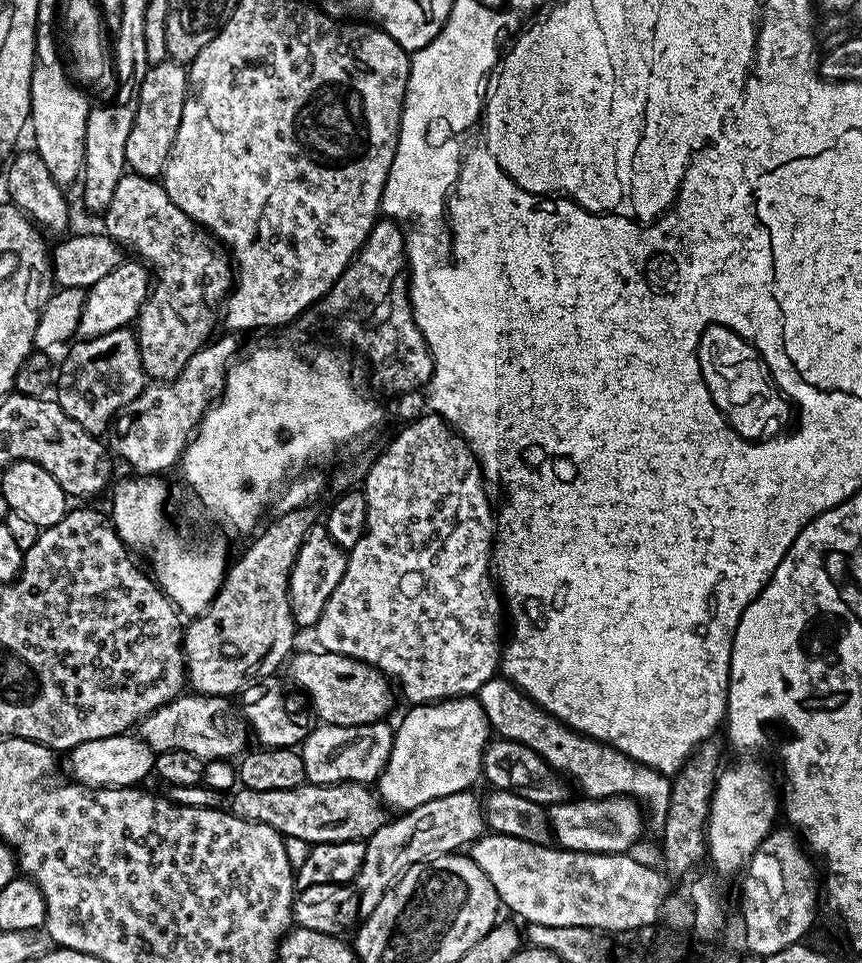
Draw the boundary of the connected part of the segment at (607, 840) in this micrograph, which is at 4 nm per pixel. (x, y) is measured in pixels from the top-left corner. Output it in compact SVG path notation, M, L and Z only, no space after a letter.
M607 796L590 800L569 798L563 804L553 804L547 809L546 819L555 843L572 852L601 852L602 854L627 853L640 840L646 816L641 805L631 796Z

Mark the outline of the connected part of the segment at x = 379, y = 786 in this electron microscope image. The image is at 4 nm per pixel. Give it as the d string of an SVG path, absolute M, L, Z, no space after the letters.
M475 695L456 696L452 700L437 700L430 704L414 704L407 710L409 712L401 718L400 725L395 725L388 764L374 784L381 801L389 809L396 808L397 813L434 802L434 798L446 798L446 794L469 791L473 787L472 783L481 779L484 751L490 739L486 712Z

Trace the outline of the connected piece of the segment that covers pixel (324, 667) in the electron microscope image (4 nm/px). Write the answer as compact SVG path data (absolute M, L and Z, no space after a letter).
M313 648L297 651L288 662L291 681L308 697L315 717L328 725L358 726L383 721L392 706L391 681L371 664Z

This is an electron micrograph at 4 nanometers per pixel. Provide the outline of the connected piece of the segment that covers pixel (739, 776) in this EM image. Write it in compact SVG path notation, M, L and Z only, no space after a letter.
M740 758L737 764L723 769L716 778L716 789L712 791L712 803L708 806L708 827L706 829L706 856L720 872L736 872L747 865L748 859L768 837L778 820L778 788L772 785L772 776L759 764L756 758Z

